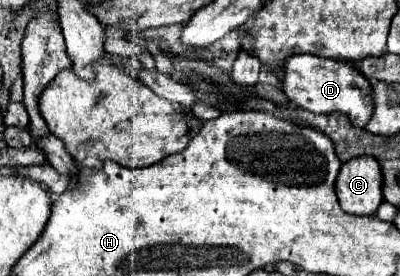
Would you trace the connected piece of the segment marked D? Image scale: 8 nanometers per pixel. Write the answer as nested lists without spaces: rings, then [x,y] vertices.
[[[310,53],[294,55],[286,59],[282,65],[280,87],[292,105],[312,113],[342,111],[350,115],[350,119],[354,121],[354,127],[364,127],[372,115],[370,81],[348,61],[336,61],[328,57],[310,55]]]

